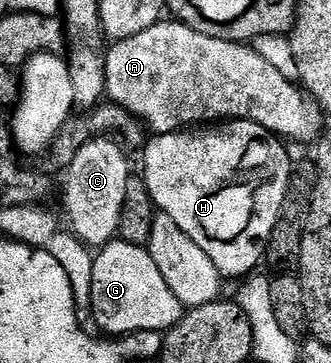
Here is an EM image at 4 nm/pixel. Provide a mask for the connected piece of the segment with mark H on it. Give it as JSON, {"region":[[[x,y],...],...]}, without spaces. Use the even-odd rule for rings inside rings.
{"region":[[[226,120],[209,128],[187,128],[177,134],[154,134],[140,154],[140,177],[145,180],[155,207],[172,216],[176,228],[216,264],[223,279],[242,280],[259,269],[272,228],[276,228],[276,220],[282,215],[292,169],[286,146],[287,143],[268,128],[241,120]]]}

